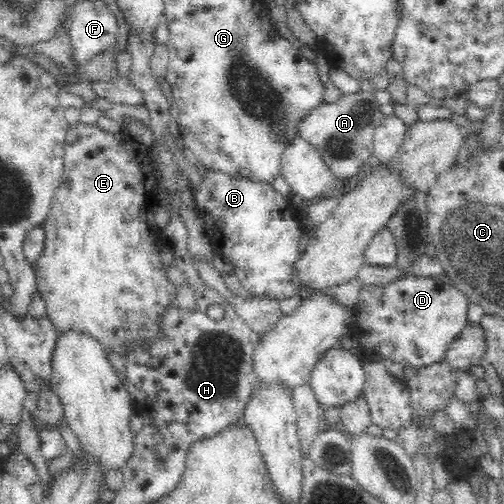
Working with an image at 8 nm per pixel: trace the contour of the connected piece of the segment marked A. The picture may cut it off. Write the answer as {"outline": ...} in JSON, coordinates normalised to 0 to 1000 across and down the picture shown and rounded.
{"outline":[[[712,179],[687,185],[667,202],[643,202],[595,234],[587,258],[591,270],[629,296],[671,365],[679,357],[714,349],[714,333],[728,329],[742,308],[740,266],[764,230],[754,220],[756,200],[752,188]]]}

